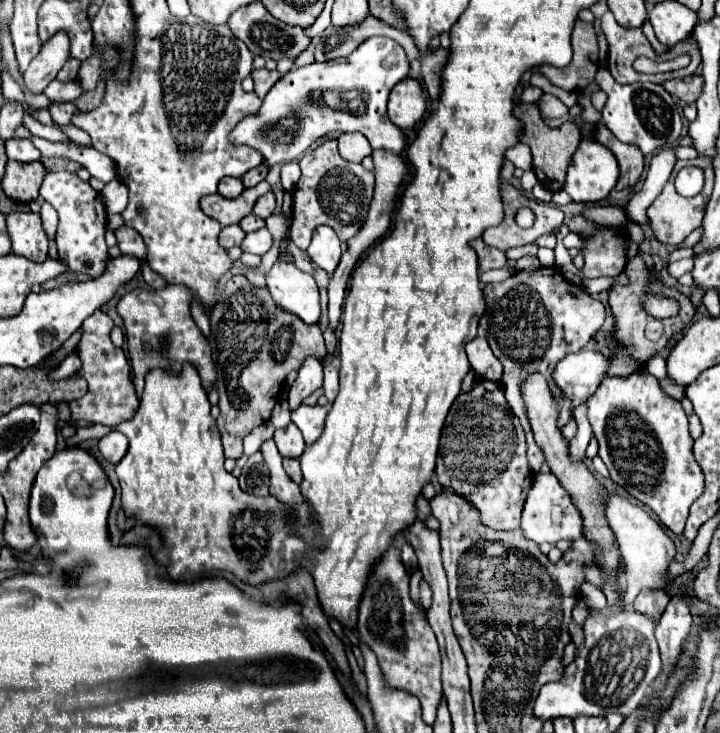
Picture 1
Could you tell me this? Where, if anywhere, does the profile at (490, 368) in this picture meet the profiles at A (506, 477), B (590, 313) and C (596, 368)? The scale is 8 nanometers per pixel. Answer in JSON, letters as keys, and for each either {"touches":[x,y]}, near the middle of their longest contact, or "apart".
{"A":{"touches":[489,379]},"B":{"touches":[496,357]},"C":"apart"}

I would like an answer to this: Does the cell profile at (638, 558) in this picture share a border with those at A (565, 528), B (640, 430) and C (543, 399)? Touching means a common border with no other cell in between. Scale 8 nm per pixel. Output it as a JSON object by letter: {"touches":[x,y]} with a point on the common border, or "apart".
{"A":"apart","B":{"touches":[664,526]},"C":{"touches":[609,527]}}

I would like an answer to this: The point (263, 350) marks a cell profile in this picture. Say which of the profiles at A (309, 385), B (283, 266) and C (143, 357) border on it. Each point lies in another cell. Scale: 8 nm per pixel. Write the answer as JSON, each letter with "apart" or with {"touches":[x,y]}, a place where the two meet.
{"A":{"touches":[307,357]},"B":{"touches":[286,310]},"C":{"touches":[212,360]}}

